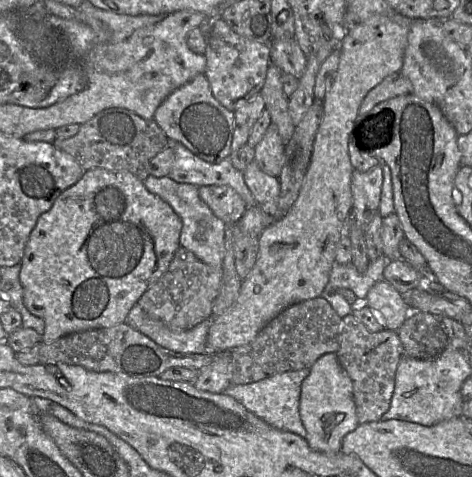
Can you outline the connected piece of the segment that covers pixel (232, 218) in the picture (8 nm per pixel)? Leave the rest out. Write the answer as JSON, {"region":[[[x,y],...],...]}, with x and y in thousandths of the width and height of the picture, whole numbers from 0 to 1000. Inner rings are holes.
{"region":[[[430,388],[419,392],[419,405],[451,449],[479,470],[500,470],[523,438],[519,421],[485,390]]]}

